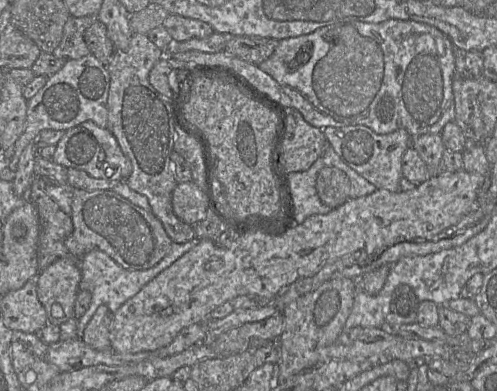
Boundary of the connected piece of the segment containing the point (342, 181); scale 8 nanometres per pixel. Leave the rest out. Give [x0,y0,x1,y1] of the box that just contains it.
[316,166,351,209]

